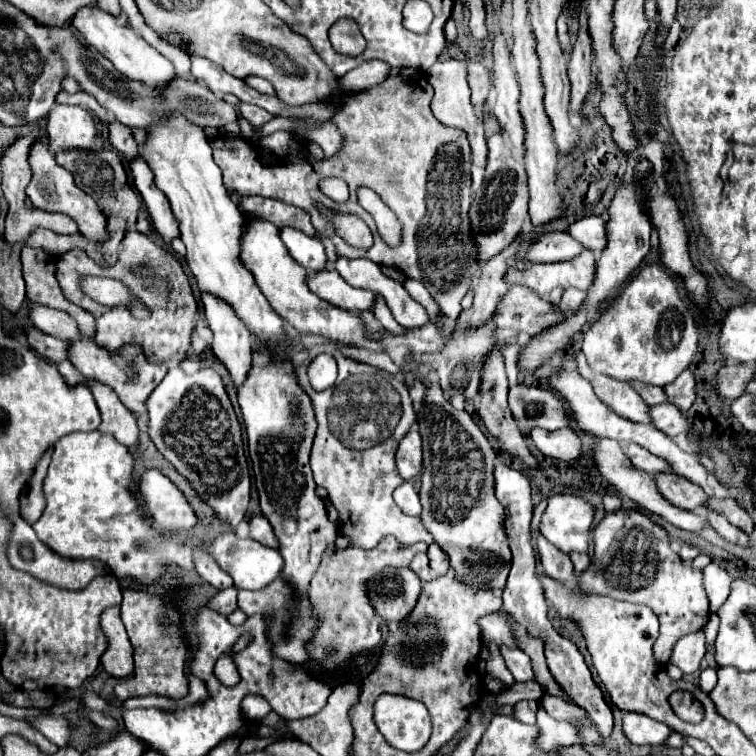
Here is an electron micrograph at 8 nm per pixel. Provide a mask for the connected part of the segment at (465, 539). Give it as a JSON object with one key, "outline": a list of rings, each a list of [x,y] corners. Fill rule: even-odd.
{"outline":[[[433,379],[425,381],[425,401],[419,409],[419,433],[423,439],[423,475],[421,475],[421,521],[425,529],[433,535],[435,543],[447,553],[449,565],[455,571],[457,581],[465,585],[491,587],[495,581],[495,589],[503,589],[509,567],[511,567],[511,549],[505,537],[503,527],[503,507],[493,495],[493,465],[495,465],[495,449],[481,431],[481,427],[471,419],[467,411],[455,409],[449,399],[445,399],[439,383]]]}

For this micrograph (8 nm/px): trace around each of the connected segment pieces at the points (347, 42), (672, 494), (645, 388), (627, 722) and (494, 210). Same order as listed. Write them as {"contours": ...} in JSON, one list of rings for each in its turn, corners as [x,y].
{"contours":[[[[339,19],[331,27],[331,45],[337,53],[349,56],[357,56],[365,49],[365,39],[361,37],[361,31],[355,21],[351,19]]],[[[657,473],[655,475],[655,483],[657,483],[657,489],[659,493],[673,505],[677,505],[679,509],[695,509],[699,505],[703,505],[705,501],[705,493],[699,485],[687,481],[685,477],[681,475],[675,475],[675,473]]],[[[629,381],[629,385],[641,395],[641,399],[647,403],[647,405],[657,405],[657,403],[665,403],[667,397],[663,393],[661,387],[655,387],[655,385],[643,385],[639,381]]],[[[623,713],[623,731],[636,745],[663,745],[671,729],[661,721],[645,717],[643,713]]],[[[495,133],[487,139],[489,155],[485,167],[485,181],[483,189],[477,191],[477,197],[471,203],[469,219],[471,219],[471,237],[477,249],[477,261],[489,261],[497,253],[505,251],[509,245],[515,243],[517,233],[521,233],[525,221],[529,219],[529,187],[527,187],[527,173],[523,163],[515,161],[503,135]]]]}

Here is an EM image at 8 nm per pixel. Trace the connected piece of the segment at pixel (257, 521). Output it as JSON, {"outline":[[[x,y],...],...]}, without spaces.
{"outline":[[[253,515],[249,519],[249,537],[259,541],[261,545],[267,547],[277,547],[277,539],[273,535],[273,529],[269,525],[269,521],[263,515]]]}

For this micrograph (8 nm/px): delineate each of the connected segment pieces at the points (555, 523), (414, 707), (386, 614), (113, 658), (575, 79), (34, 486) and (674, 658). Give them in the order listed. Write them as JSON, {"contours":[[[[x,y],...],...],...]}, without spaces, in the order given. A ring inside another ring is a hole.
{"contours":[[[[555,495],[549,499],[541,517],[539,531],[563,553],[589,549],[589,527],[593,521],[593,507],[581,497]]],[[[383,693],[375,701],[373,719],[385,741],[405,751],[419,751],[431,735],[431,721],[425,705],[405,695]]],[[[385,567],[367,583],[367,595],[385,621],[401,623],[419,601],[421,579],[409,567]]],[[[119,607],[107,609],[103,613],[103,631],[109,639],[109,647],[101,657],[101,665],[111,677],[123,679],[133,671],[133,657],[131,657],[133,647],[131,647],[131,641],[127,637],[127,631],[121,623]]],[[[585,11],[579,15],[579,25],[581,29],[567,63],[567,75],[571,81],[571,109],[577,115],[583,113],[583,101],[591,89],[591,35],[587,29]]],[[[50,448],[45,452],[43,457],[41,457],[33,479],[29,481],[25,493],[21,495],[21,517],[23,517],[29,525],[33,525],[33,523],[41,517],[41,511],[43,511],[43,507],[45,507],[45,499],[43,499],[43,491],[41,491],[41,481],[43,481],[45,473],[47,473],[52,453],[53,448]]],[[[697,631],[697,633],[683,635],[675,643],[669,663],[677,665],[685,675],[691,675],[699,669],[703,655],[705,655],[705,635],[703,631]]]]}

